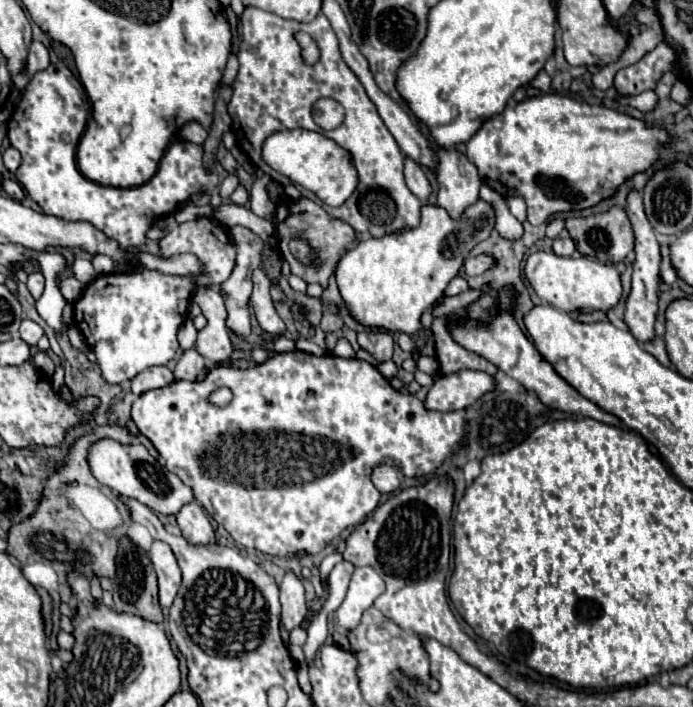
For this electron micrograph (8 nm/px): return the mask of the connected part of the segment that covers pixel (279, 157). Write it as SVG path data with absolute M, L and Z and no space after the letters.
M304 128L282 130L270 134L262 150L268 150L270 168L284 174L294 184L312 190L328 206L342 206L352 196L352 190L356 190L358 178L356 178L356 166L352 166L352 154L348 154L348 150L340 150L336 142L332 142L320 132L312 132Z

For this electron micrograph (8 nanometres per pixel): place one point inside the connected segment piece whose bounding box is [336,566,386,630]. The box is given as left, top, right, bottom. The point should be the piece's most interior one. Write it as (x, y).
(365, 586)

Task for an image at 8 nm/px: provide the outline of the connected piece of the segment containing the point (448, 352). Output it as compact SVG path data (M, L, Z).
M434 318L432 324L432 334L436 340L436 358L440 362L440 372L442 374L452 374L462 368L476 368L488 374L496 374L496 366L490 364L488 360L464 350L460 344L456 344L448 330L446 330L446 320L444 318Z

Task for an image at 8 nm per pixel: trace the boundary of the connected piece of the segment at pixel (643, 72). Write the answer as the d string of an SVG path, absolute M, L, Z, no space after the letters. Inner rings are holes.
M660 42L652 52L640 58L636 64L618 70L614 86L618 88L620 94L626 96L642 94L646 90L652 90L660 80L660 76L672 70L674 64L676 64L676 52L666 42Z

